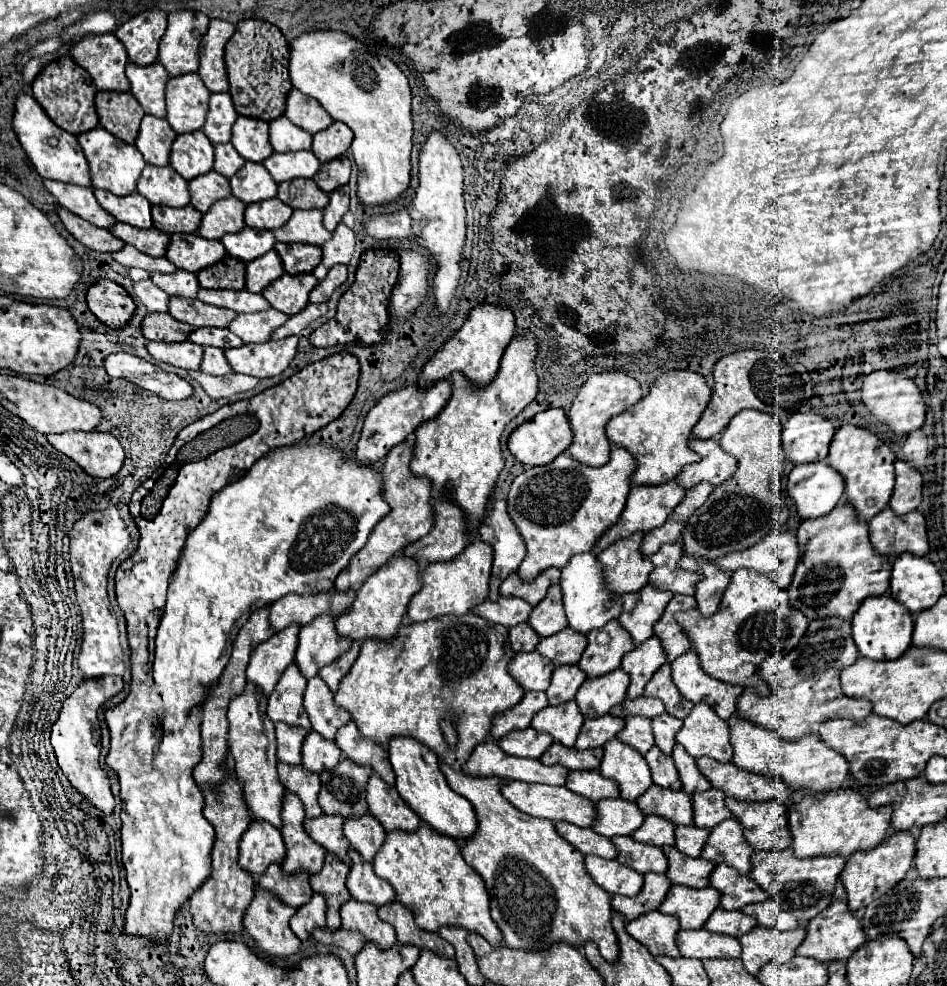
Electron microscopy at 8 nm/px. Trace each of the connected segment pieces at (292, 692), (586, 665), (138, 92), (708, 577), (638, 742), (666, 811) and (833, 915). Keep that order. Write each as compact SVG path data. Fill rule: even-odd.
M291 664L283 676L279 678L275 690L269 696L267 716L277 722L285 722L289 726L299 726L311 730L311 722L303 708L303 694L305 694L307 680L301 678L301 672L295 664Z
M611 620L603 628L587 634L587 648L579 660L579 666L587 678L599 678L617 670L621 666L621 658L633 648L635 646L629 634L617 620ZM601 634L605 634L607 640L599 640Z
M129 62L125 72L131 82L131 94L143 106L145 114L165 116L165 84L169 80L167 70L159 62L149 66Z
M685 556L679 560L677 568L701 574L701 580L695 584L697 610L701 612L701 616L715 614L715 610L721 602L721 596L729 584L731 574L717 570L717 566L713 566L711 562L701 562L699 558L685 558Z
M625 718L625 728L617 734L617 738L645 756L647 750L653 746L651 720L649 718Z
M653 784L639 800L637 806L645 816L655 814L661 816L675 826L691 826L693 810L691 810L691 796L683 790L665 790Z
M837 882L831 904L809 922L807 932L805 932L805 940L797 948L797 954L799 956L811 956L811 958L815 958L819 962L847 960L863 944L865 944L865 932L861 930L861 922L853 916L851 910L847 910L847 906L845 906L845 888L843 888L841 882Z

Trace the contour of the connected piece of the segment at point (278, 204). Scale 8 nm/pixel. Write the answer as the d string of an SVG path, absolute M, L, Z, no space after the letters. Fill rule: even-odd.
M279 198L261 200L257 204L249 204L245 208L245 224L251 228L261 230L275 230L277 226L283 226L291 218L293 210L285 206Z

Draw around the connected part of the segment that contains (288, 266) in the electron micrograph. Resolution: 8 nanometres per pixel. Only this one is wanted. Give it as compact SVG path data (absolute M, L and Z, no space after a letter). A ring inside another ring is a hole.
M277 242L275 250L283 260L285 272L289 272L289 274L311 272L321 262L321 248L313 246L313 244Z

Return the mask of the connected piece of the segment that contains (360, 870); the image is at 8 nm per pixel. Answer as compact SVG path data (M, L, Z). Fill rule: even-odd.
M349 850L349 858L351 858L353 866L351 866L351 872L347 878L347 890L353 900L373 904L375 908L395 902L393 888L385 880L377 878L377 874L373 872L373 866L369 862L365 862L355 850Z

